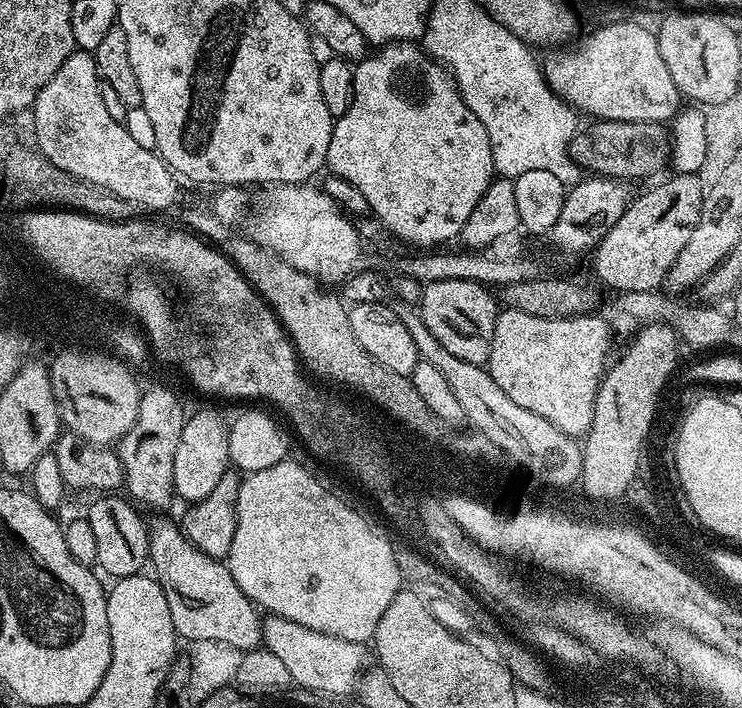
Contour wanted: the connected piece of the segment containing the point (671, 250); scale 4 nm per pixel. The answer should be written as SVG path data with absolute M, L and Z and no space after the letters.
M676 172L669 180L663 180L629 203L622 218L610 226L591 253L592 268L601 280L599 283L605 289L613 288L613 293L657 291L698 223L706 189L699 175Z

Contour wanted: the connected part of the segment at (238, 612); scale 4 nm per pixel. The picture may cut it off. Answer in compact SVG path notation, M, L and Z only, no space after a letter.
M172 520L151 521L148 534L148 559L151 571L160 581L166 594L166 606L170 606L170 618L176 627L177 637L188 639L188 642L203 640L210 643L228 643L237 647L242 653L250 652L262 644L262 616L255 604L234 582L227 563L215 556L207 556L199 552L189 542L183 527Z

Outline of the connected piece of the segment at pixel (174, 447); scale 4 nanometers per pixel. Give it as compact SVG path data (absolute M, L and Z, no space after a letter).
M160 384L143 389L136 425L118 442L120 461L124 467L124 484L129 492L127 495L137 505L168 508L174 501L174 453L178 450L178 438L182 438L185 419L186 412L180 409L180 400L170 389Z

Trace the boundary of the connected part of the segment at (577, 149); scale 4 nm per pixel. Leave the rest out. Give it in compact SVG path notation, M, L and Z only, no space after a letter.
M596 120L589 128L581 127L576 136L569 142L568 156L585 173L606 176L621 182L633 182L642 176L659 177L665 167L670 164L672 154L672 138L669 129L664 124L654 122L622 122L621 120Z

